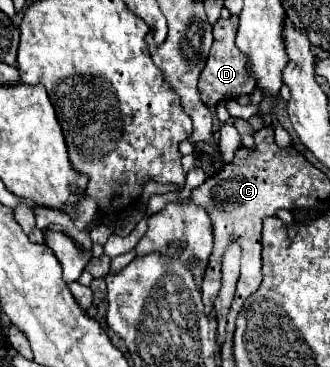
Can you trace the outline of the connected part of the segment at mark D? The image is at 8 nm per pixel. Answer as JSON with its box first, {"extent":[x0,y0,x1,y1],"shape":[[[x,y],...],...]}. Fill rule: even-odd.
{"extent":[198,16,256,106],"shape":[[[230,16],[226,20],[220,18],[214,24],[214,44],[212,44],[212,50],[208,54],[206,66],[204,66],[204,70],[200,74],[200,82],[198,82],[202,102],[208,106],[216,106],[218,102],[232,100],[242,94],[252,94],[256,88],[256,82],[252,82],[252,78],[248,78],[248,62],[244,62],[244,54],[240,54],[240,50],[234,44],[236,30],[238,30],[238,16]]]}

